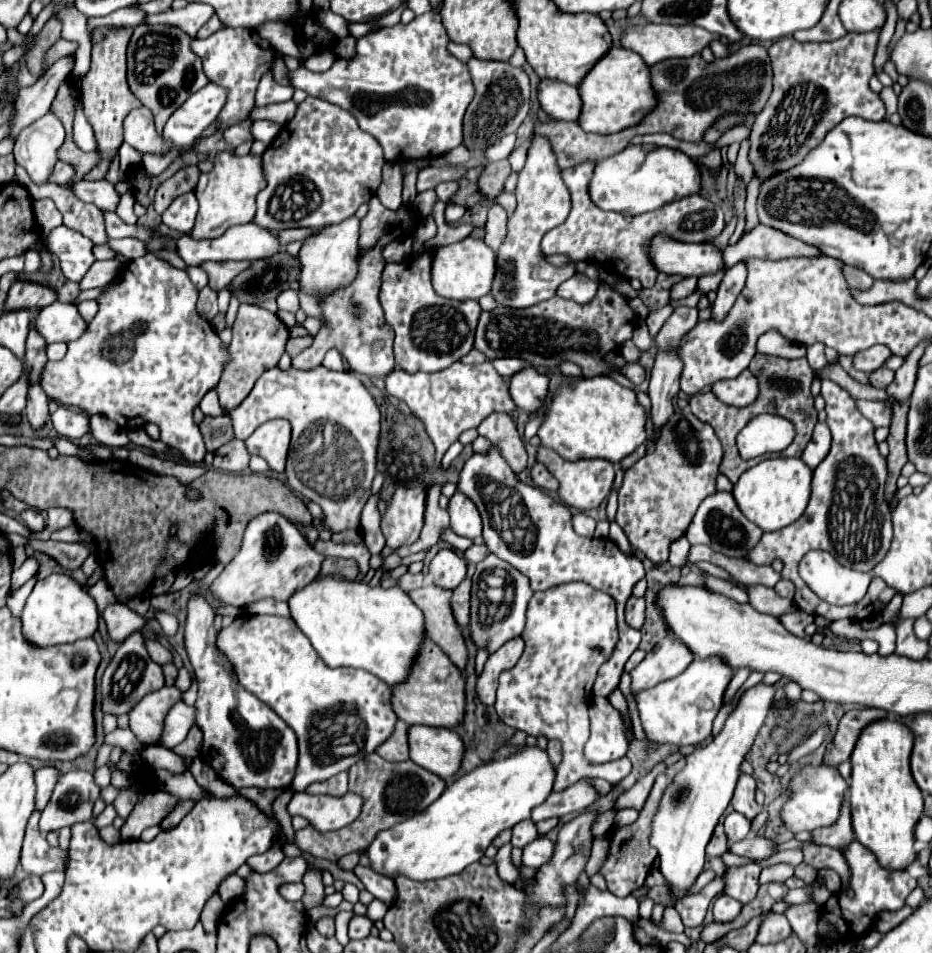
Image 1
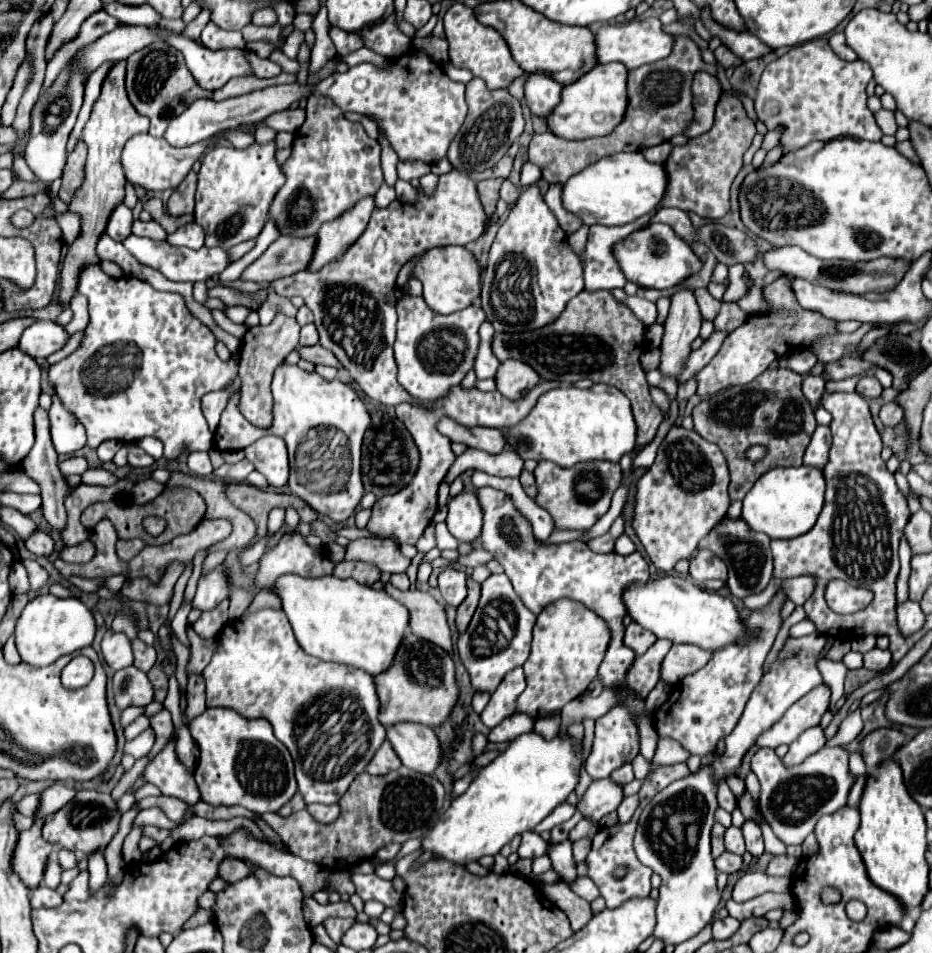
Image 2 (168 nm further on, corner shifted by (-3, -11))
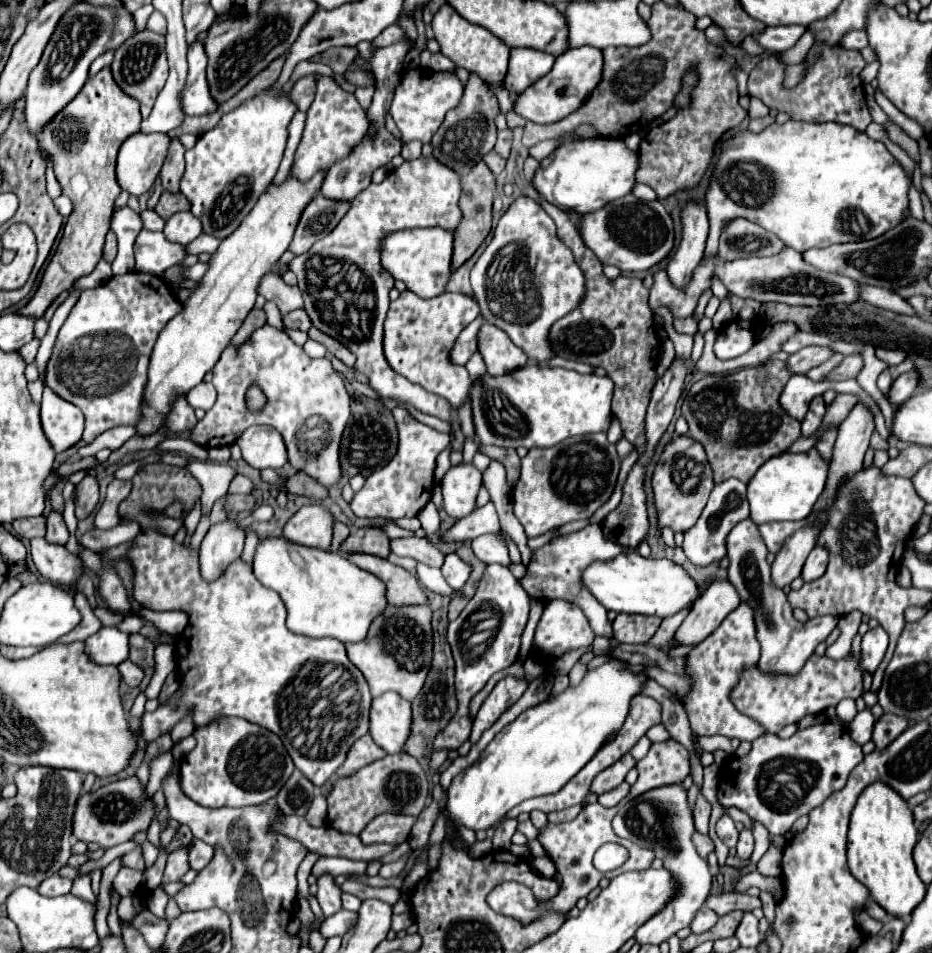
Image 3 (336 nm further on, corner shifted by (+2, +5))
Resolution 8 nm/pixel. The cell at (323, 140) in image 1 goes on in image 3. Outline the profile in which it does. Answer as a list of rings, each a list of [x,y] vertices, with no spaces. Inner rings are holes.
[[[319,76],[317,78],[317,94],[315,100],[307,112],[307,122],[305,122],[305,132],[301,138],[301,144],[295,152],[295,162],[293,162],[293,174],[299,180],[309,180],[315,172],[331,168],[341,156],[347,156],[351,152],[353,144],[361,140],[361,136],[367,132],[367,120],[365,120],[365,110],[359,106],[355,94],[345,92],[333,78]]]

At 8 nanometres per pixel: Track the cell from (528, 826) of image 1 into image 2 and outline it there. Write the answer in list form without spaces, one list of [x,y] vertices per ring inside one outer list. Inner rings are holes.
[[[526,832],[526,836],[522,836],[522,844],[518,848],[518,856],[520,858],[536,858],[542,856],[546,852],[546,840],[542,840],[542,836],[538,832]]]

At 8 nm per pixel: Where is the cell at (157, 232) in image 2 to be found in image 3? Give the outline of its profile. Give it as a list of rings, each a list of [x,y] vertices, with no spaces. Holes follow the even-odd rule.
[[[153,210],[141,212],[141,220],[143,220],[145,230],[159,230],[161,232],[165,228],[165,220],[157,212],[153,212]]]

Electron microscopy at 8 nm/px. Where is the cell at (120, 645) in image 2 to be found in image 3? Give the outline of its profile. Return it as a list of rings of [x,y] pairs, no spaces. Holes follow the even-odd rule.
[[[103,626],[97,634],[85,640],[85,652],[95,664],[121,664],[129,656],[129,636],[117,628]]]

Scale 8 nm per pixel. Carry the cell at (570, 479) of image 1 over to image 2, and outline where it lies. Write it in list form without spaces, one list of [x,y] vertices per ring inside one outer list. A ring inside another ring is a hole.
[[[540,460],[534,470],[534,476],[538,484],[536,504],[550,512],[550,516],[556,522],[556,528],[558,530],[572,530],[572,528],[588,530],[596,524],[600,516],[608,512],[612,494],[620,486],[622,470],[618,464],[610,464],[604,460],[582,462],[572,468],[562,468],[554,462]]]

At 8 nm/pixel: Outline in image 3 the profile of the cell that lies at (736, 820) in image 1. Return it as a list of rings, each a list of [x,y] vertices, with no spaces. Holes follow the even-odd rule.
[[[723,814],[723,816],[719,818],[715,830],[717,830],[717,836],[723,840],[723,844],[725,844],[727,848],[733,848],[733,846],[737,844],[737,834],[739,834],[739,832],[737,832],[735,822],[731,820],[731,816]]]

